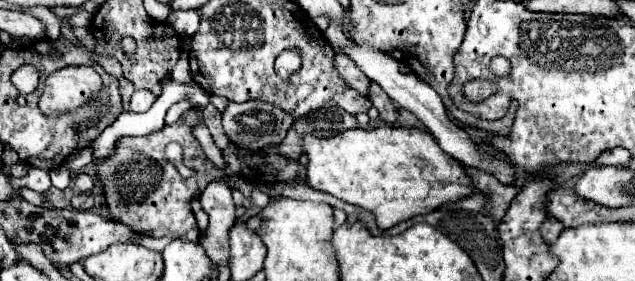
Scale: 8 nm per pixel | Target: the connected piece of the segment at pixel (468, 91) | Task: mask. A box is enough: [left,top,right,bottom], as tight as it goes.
[464,79,496,101]

